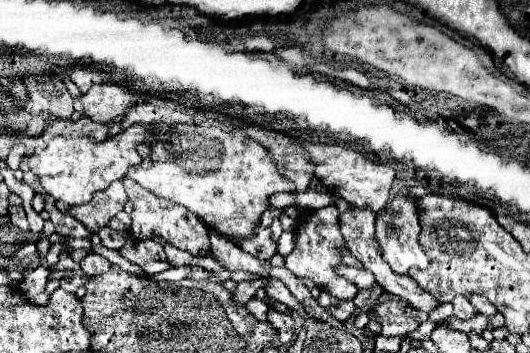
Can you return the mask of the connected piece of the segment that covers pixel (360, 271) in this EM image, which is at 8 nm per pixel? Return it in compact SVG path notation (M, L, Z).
M338 268L338 274L344 274L348 280L352 280L358 288L368 288L368 290L372 290L372 288L376 288L376 286L380 286L378 282L376 282L376 278L374 278L374 274L370 272L370 270L366 270L366 268Z

